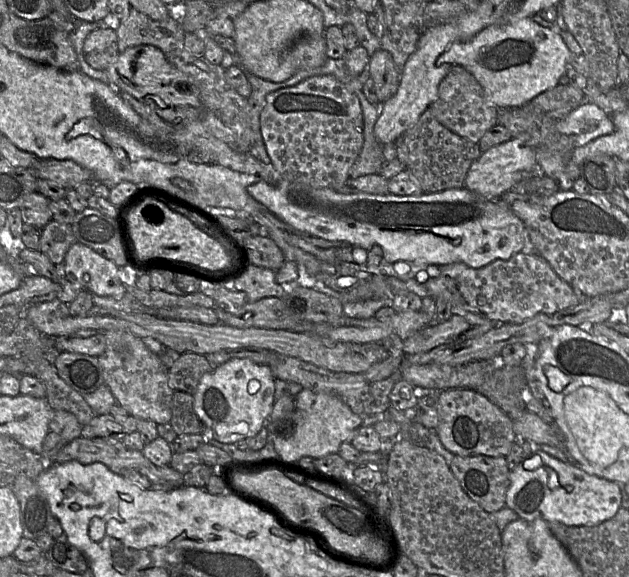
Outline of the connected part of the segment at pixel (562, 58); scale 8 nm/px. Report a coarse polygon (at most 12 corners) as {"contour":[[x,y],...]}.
{"contour":[[527,17],[452,43],[499,109],[556,87],[572,52]]}

